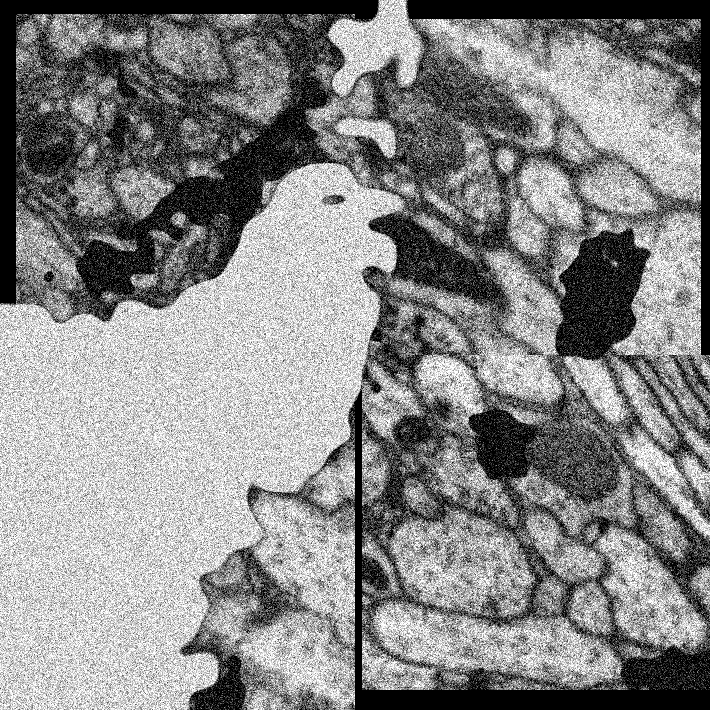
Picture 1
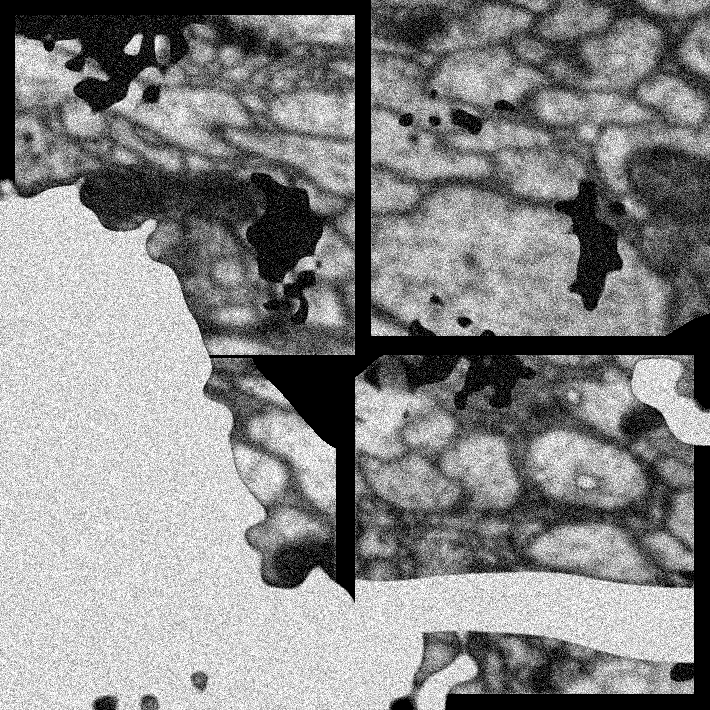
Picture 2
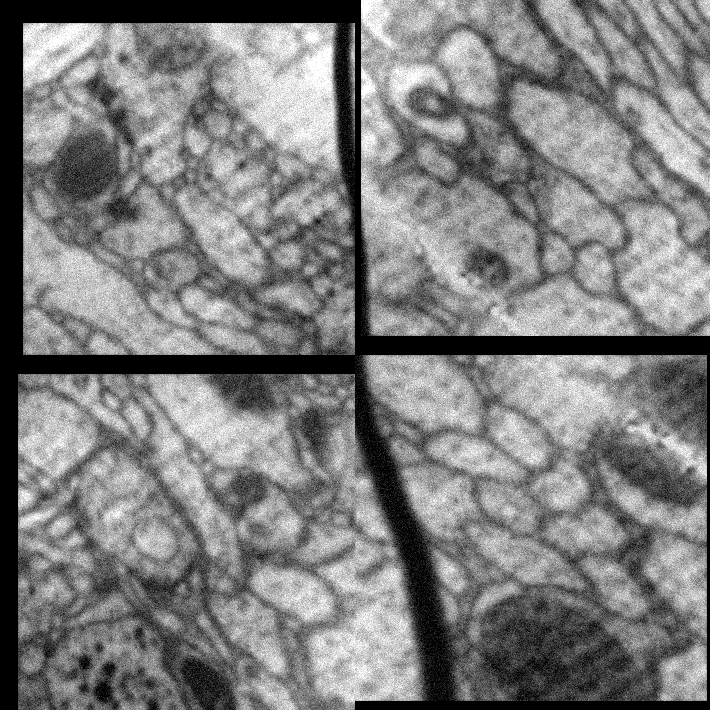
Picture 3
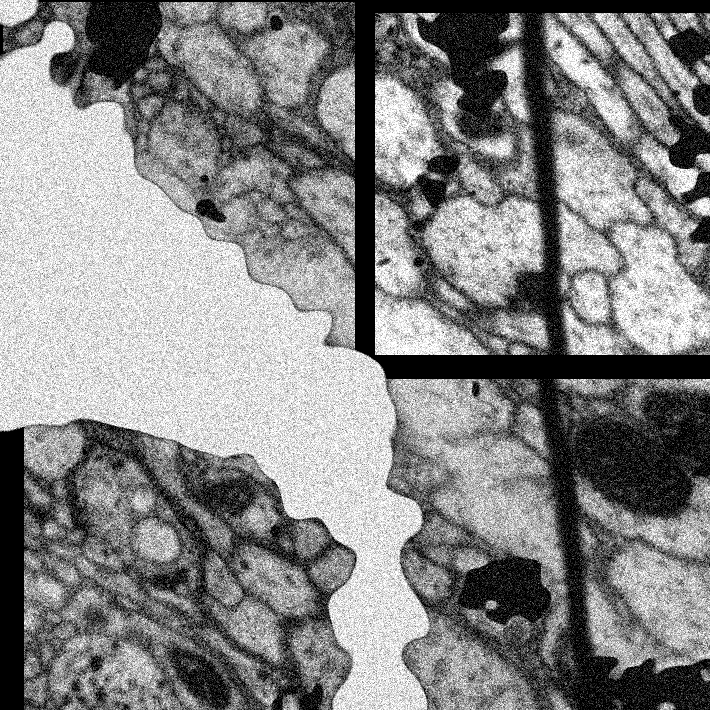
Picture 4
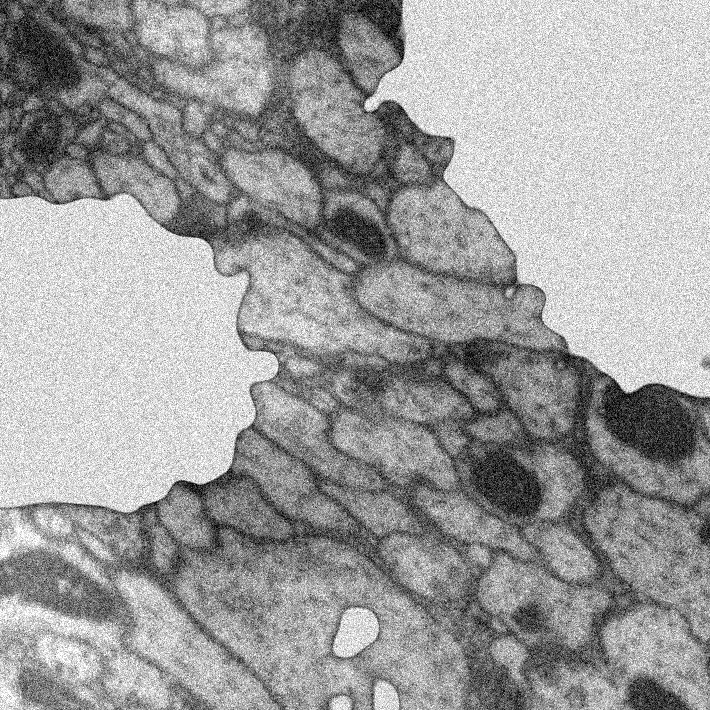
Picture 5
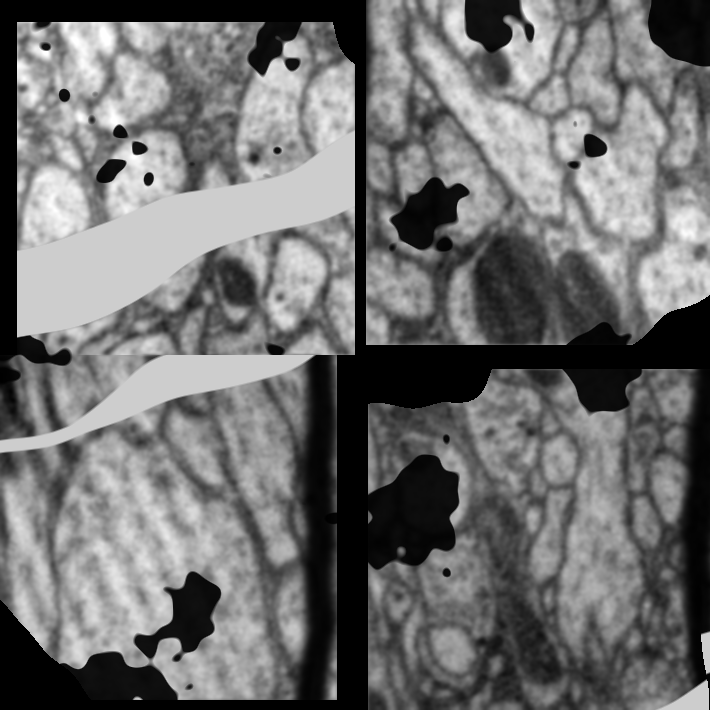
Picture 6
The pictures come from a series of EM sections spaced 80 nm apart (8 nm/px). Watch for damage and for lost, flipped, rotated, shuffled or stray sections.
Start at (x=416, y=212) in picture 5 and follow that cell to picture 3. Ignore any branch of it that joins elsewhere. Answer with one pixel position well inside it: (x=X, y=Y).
(x=467, y=239)

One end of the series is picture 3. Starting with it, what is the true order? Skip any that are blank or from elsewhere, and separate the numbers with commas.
3, 4, 6, 2, 1, 5

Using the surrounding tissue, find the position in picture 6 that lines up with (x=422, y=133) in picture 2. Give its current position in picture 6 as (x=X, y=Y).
(x=285, y=467)

